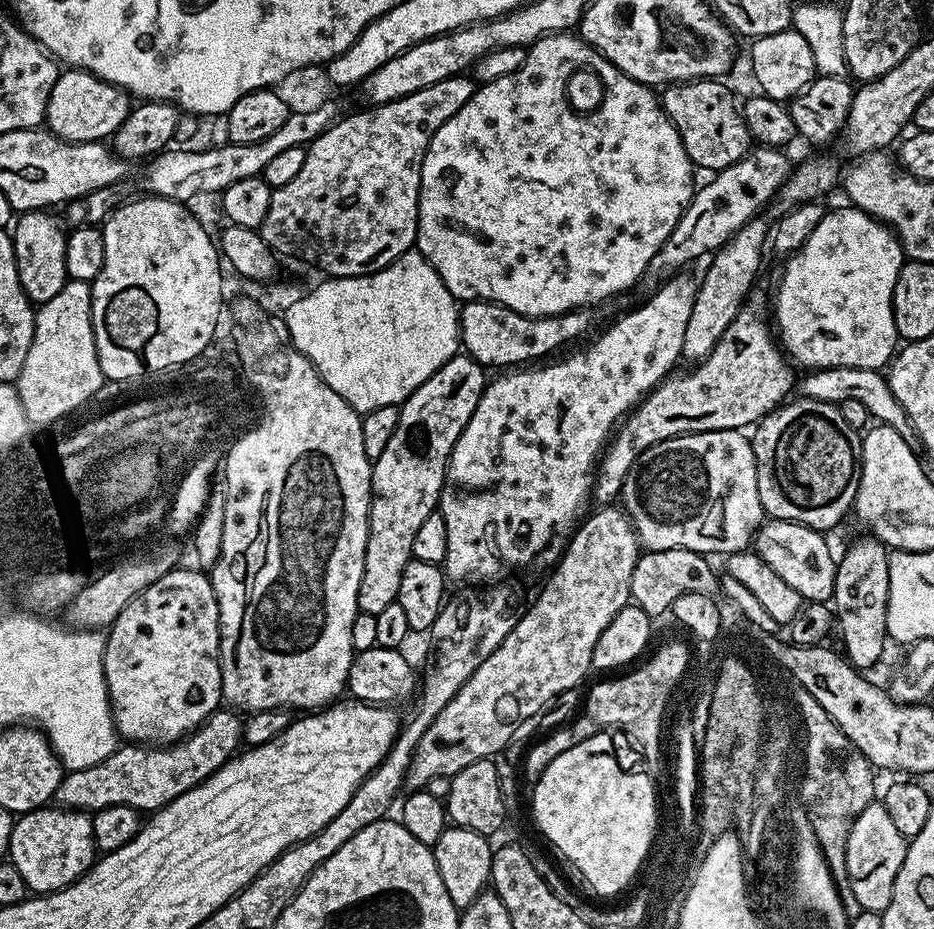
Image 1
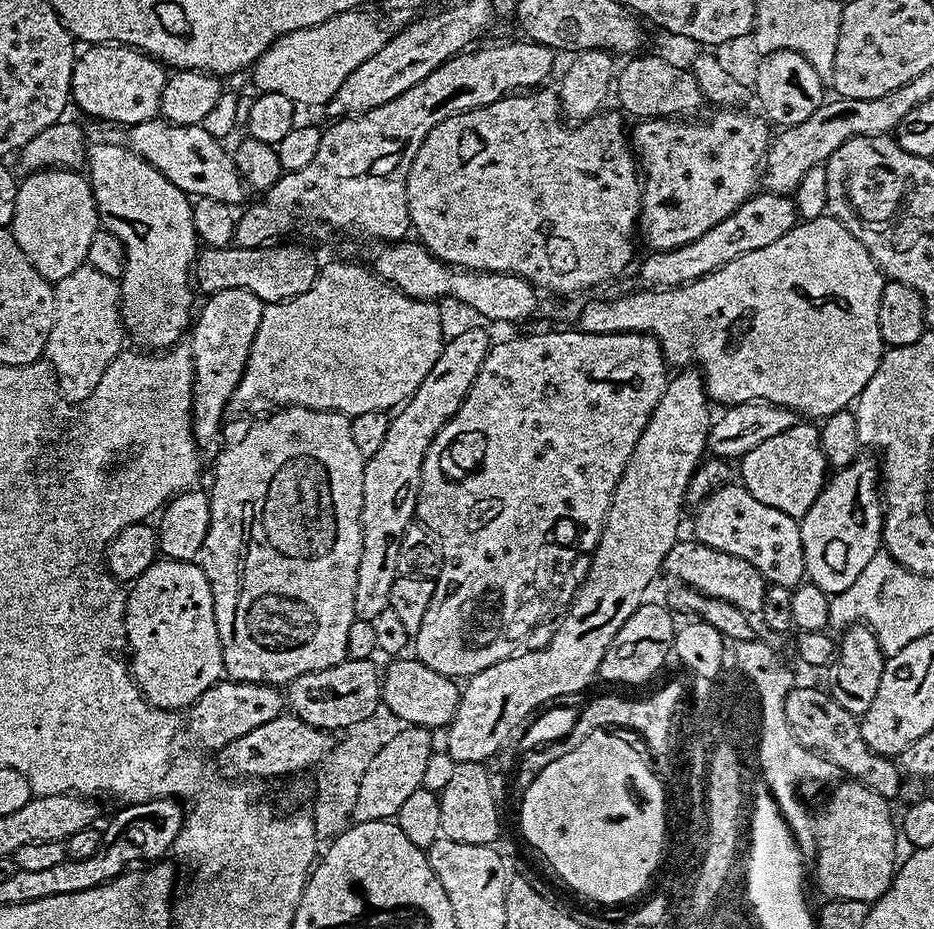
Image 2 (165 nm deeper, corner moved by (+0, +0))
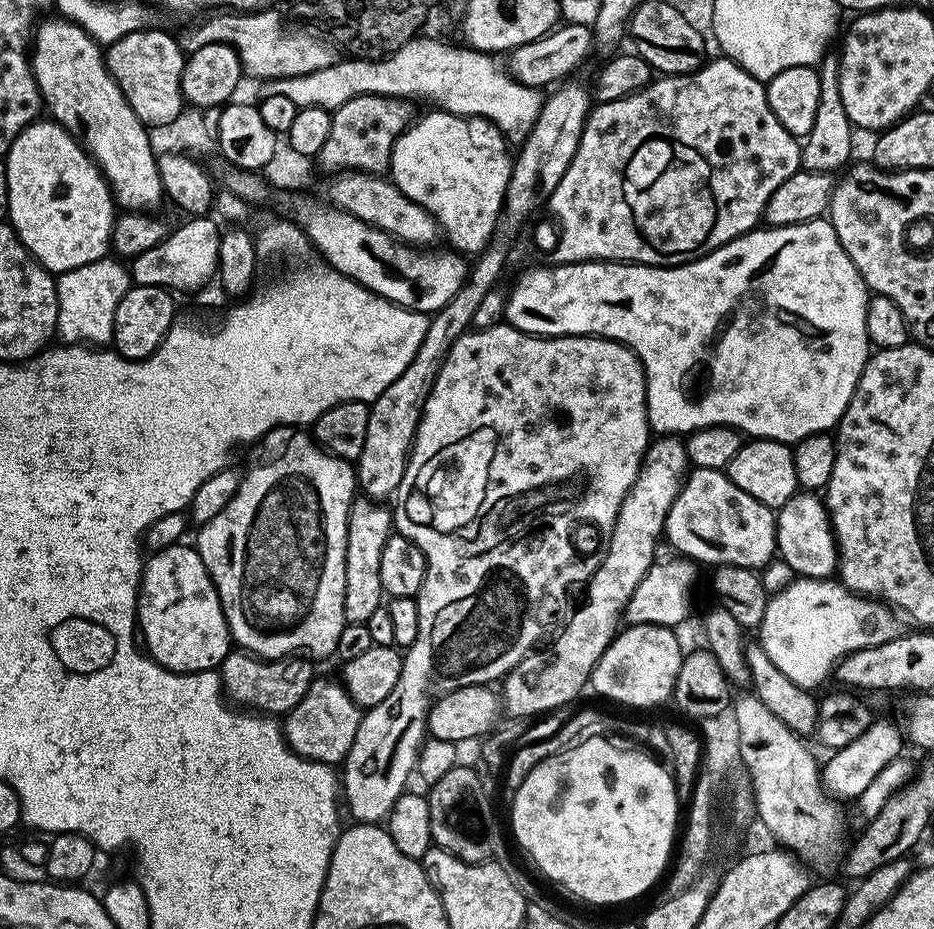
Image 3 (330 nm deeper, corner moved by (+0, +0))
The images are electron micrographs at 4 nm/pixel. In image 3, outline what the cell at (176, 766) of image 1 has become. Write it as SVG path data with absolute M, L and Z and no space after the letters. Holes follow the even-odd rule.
M229 650L218 671L222 691L233 705L280 718L291 708L298 706L298 702L302 702L306 690L312 685L314 673L311 663L313 661L308 658L262 660L251 652Z

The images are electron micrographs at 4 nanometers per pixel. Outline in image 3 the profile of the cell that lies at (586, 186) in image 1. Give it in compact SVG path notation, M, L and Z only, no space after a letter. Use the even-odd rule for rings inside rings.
M432 110L429 116L417 119L404 129L403 134L394 142L392 147L392 162L390 179L393 184L406 194L418 206L425 208L430 215L435 216L440 231L446 237L453 249L461 254L479 254L488 247L492 237L498 231L500 214L504 211L504 195L512 173L511 155L499 152L496 148L487 148L472 137L468 129L469 121L453 112Z

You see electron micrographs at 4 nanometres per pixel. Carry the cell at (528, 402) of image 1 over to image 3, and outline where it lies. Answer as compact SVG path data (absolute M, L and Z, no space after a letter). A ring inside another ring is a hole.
M501 322L495 324L493 328L469 330L458 338L458 342L454 342L454 346L450 346L450 350L446 354L446 358L438 370L434 386L430 390L430 394L424 403L424 412L420 416L420 425L416 431L416 440L412 443L412 454L408 458L406 474L394 493L394 501L396 500L396 504L394 503L395 531L399 533L399 535L407 536L409 540L413 540L422 550L422 554L428 563L428 569L424 575L420 593L414 598L418 606L418 638L414 638L414 642L403 653L404 661L402 662L402 674L398 674L398 683L394 686L394 690L390 690L390 694L386 694L386 698L382 698L382 702L378 702L378 706L367 709L367 711L361 715L358 734L354 734L354 746L350 746L348 757L342 762L342 769L344 768L344 776L342 772L342 800L343 803L344 800L348 803L348 812L353 816L351 818L353 821L362 824L380 824L381 821L387 817L388 812L394 806L394 802L398 802L400 795L409 787L408 779L413 779L416 771L416 759L426 739L428 712L439 697L443 696L446 692L453 692L459 688L465 688L466 686L474 686L475 684L491 685L493 683L492 680L497 679L496 681L499 681L511 672L512 667L518 661L524 659L525 656L529 655L529 653L539 645L536 643L538 643L556 623L558 623L557 625L561 623L562 617L565 615L564 607L568 604L567 598L564 597L564 591L566 591L571 584L581 583L580 585L583 585L585 582L591 580L594 573L596 573L596 567L600 565L601 557L599 555L595 556L595 552L598 551L597 553L599 553L602 548L602 541L612 535L612 528L615 526L616 519L620 514L620 507L638 478L640 466L644 462L644 453L648 451L649 443L648 384L644 381L644 367L640 365L639 358L637 358L626 345L620 344L616 340L603 340L600 336L533 336L531 332L523 332L522 330L512 327L512 325L507 322ZM520 584L529 584L532 588L524 588L520 592ZM560 615L562 615L561 620Z

